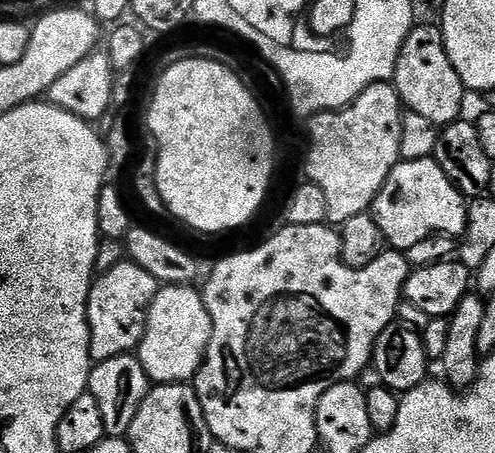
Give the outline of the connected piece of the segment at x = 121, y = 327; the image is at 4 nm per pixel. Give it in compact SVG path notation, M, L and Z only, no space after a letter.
M123 260L116 268L98 274L88 296L91 363L112 360L112 356L134 354L146 331L152 300L158 295L160 283L135 262Z

